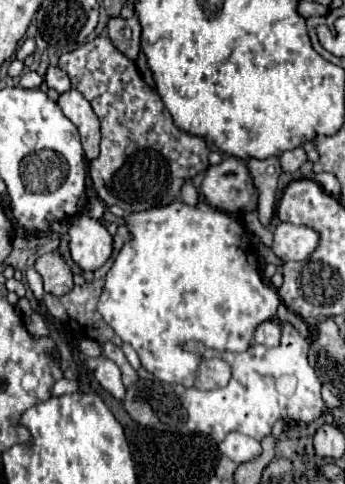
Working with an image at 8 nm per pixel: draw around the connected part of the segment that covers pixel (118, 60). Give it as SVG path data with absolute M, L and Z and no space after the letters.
M96 37L60 55L58 67L68 73L72 87L84 95L102 123L100 155L90 161L90 177L106 205L118 205L128 215L170 205L180 199L180 189L188 179L208 169L206 141L180 133L160 95L144 83L134 63L108 37Z

